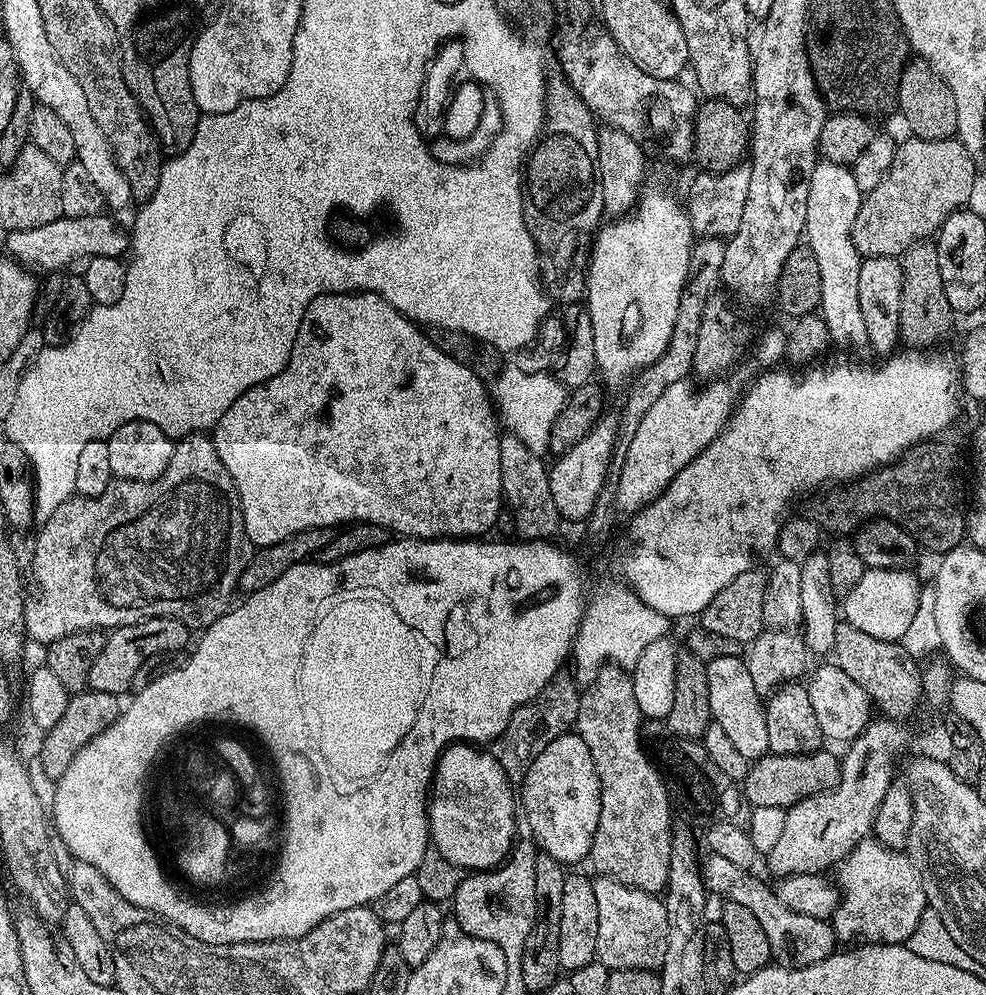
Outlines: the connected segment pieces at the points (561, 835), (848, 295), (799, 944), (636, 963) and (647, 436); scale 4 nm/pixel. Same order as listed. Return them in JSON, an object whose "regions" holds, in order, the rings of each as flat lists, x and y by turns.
{"regions":[[[579,734,562,735,546,746,546,750,538,755,519,785,518,800,521,805,524,803,524,816,528,819,529,830,532,831,531,839,543,855,554,858,565,866,589,859,594,834,598,830,600,783,594,766,594,758,590,754,590,746,582,742]],[[829,160,817,163,814,174,810,178,810,198,806,198,806,226,804,236,807,247,814,250,814,258,818,258,818,270,822,270,822,298,818,309,823,316,828,335,840,344,849,344,852,348,864,348,868,342,866,321,862,318,862,302,858,298,858,270,861,254,852,241,854,218,858,218,862,193,858,190,858,182,854,182,851,167,835,164]],[[708,854,702,860,704,887,709,893,724,896,725,901,733,900,738,906,746,906,758,922,762,922,762,930,766,930,766,938,770,942,772,959,777,965,785,968,801,968,814,962,822,962,837,951,836,932,827,919,819,920,810,914,798,914,784,905,770,883,759,880,756,872,742,870,742,866,734,866,727,858,718,858]],[[597,875,592,880,598,898,598,946,596,959,610,970,646,968,659,970,666,958,666,906,659,895,626,886,612,876]],[[685,382,682,384,675,384,670,386,670,390,666,394,662,394,662,398,658,398,658,402,654,402,654,406,650,406,650,411,646,414,646,418,642,418,642,422,638,426,638,430,634,434,634,442,630,442,630,450,628,451,628,458,624,461,622,470,620,471,620,481,616,487,616,506,617,509,623,510,624,508,628,511,628,514,635,514,640,511,641,508,651,504,668,484,673,480,685,466,688,465,691,460,693,460,698,454,702,454,702,450,706,450,706,446,710,446,712,439,724,429,724,425,728,422,728,417,730,415,730,404,728,408,728,396,724,392,715,392,712,386,706,386,702,392,696,392,692,396,691,383]]]}

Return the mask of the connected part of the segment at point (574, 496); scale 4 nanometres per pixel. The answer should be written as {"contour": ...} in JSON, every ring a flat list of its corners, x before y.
{"contour":[[605,414,600,417,600,421,596,423,594,430,590,430,590,434,586,434,586,438,582,438,582,442,578,442,578,446,574,446,568,452,559,453,555,457,556,465,553,463,548,473,550,492,554,494,554,502,560,505,560,515,565,521,587,521,589,514,594,510,594,504,598,502,598,494,604,489,604,483,608,477,608,463,612,460,614,442,619,429,619,419,615,415]]}

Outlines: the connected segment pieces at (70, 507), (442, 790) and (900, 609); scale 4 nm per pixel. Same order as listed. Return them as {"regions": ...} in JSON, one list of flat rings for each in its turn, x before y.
{"regions":[[[193,434,191,436,177,439,172,450,170,466,166,466,166,470,162,470,162,474,158,477,158,479,151,480,150,482,142,482,141,480,121,480,116,478,113,479,109,488,104,490,102,494,99,494,97,497,84,497,73,494,69,500,62,502,62,506,58,506,58,510,54,510,54,514,50,514,50,518,48,520,43,521,40,528,40,533,36,536,36,549,32,552,32,584,30,580,30,587,27,589,26,599,24,601,24,630,29,641,37,640,41,646,53,644,53,642,58,638,66,638,75,632,87,632,89,630,111,630,114,628,121,628,122,626,137,624,138,622,149,620,155,616,169,616,175,620,180,620,190,630,196,630,196,628,197,630,206,629,211,626,215,620,222,618,225,612,228,611,230,605,233,603,232,591,234,593,237,591,242,570,246,570,246,566,250,562,250,558,252,557,254,551,254,546,250,542,250,538,244,529,244,519,242,518,242,510,240,509,238,490,234,486,234,478,230,478,230,474,226,470,226,466,222,466,222,458,218,458,218,450,214,446,211,435,208,434]],[[468,742,449,745,436,764,434,789,429,801,431,843,446,860,467,871,488,871,497,867,507,859,514,846,514,806,513,783,491,751]],[[869,568,842,600,844,620,865,634,880,640,901,641,919,606,921,583,911,569]]]}

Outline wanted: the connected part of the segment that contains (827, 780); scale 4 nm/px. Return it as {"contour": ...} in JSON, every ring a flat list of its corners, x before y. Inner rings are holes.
{"contour":[[821,750,810,754,786,754,761,756,749,767,748,777,742,781,744,796,752,808,758,806,778,806,782,809,793,808,811,796,829,792,840,781,839,755]]}

